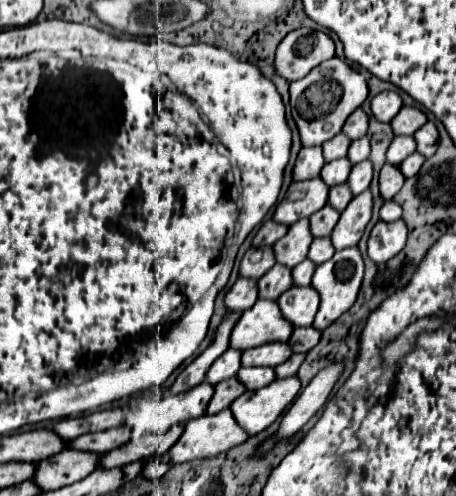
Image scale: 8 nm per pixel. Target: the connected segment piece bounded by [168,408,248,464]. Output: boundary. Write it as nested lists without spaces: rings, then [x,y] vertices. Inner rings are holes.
[[[224,408],[214,416],[200,416],[186,424],[180,440],[170,448],[172,464],[216,456],[248,440],[248,432],[234,420],[232,410]]]

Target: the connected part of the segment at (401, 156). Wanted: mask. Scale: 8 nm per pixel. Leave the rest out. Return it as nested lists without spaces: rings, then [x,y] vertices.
[[[396,136],[388,148],[388,162],[390,164],[400,164],[404,162],[412,152],[416,150],[416,140],[414,136]]]

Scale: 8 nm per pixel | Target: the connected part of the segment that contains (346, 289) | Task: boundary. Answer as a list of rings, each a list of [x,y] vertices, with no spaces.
[[[346,248],[346,250],[338,250],[332,260],[320,264],[314,272],[312,278],[312,286],[318,290],[320,294],[320,310],[316,314],[314,320],[314,328],[316,330],[324,330],[326,326],[330,326],[334,320],[338,320],[340,314],[344,314],[346,310],[350,310],[350,306],[354,304],[360,284],[364,278],[364,260],[358,248]]]

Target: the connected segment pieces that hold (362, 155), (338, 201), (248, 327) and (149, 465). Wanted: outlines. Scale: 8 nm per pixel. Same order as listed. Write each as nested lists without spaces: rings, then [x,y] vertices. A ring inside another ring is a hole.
[[[366,136],[360,140],[354,140],[348,150],[348,158],[352,160],[352,164],[358,164],[358,162],[366,160],[368,156],[370,156],[370,140]]]
[[[338,184],[334,188],[330,188],[330,196],[328,196],[328,204],[334,206],[338,212],[342,212],[352,200],[352,192],[348,188],[348,184]]]
[[[258,300],[250,310],[242,312],[242,318],[232,330],[230,346],[248,350],[266,342],[288,342],[294,326],[282,318],[282,312],[274,300]]]
[[[150,458],[146,464],[144,464],[144,470],[142,470],[142,474],[146,476],[146,478],[150,478],[150,480],[160,480],[166,472],[168,472],[168,464],[166,462],[160,462],[158,458]]]

